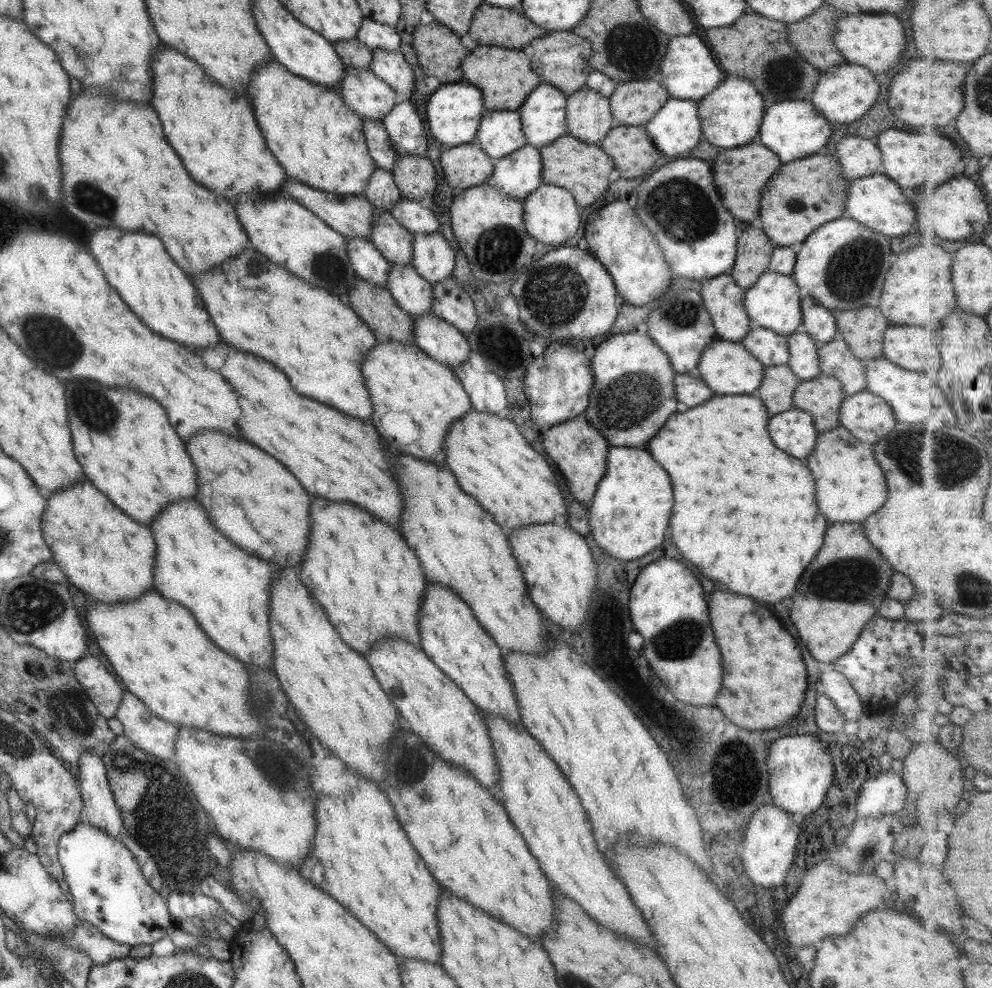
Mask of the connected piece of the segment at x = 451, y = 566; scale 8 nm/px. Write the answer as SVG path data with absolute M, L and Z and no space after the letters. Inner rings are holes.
M395 452L395 458L399 464L395 470L395 476L399 478L399 486L403 490L403 502L405 502L405 510L401 514L401 536L419 558L425 580L433 584L443 584L449 590L455 590L455 594L465 604L469 604L473 616L499 648L505 648L509 652L525 652L525 654L545 652L547 640L549 640L545 632L545 622L543 622L546 619L528 597L523 573L519 570L515 557L511 556L506 532L493 522L489 514L485 514L479 508L479 504L473 498L469 498L457 488L455 478L449 470L427 462L419 462L411 456L397 454L397 452Z

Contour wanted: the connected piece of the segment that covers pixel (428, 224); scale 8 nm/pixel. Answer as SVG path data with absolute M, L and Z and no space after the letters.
M399 198L399 202L389 208L389 212L411 235L432 234L439 231L437 217L433 215L428 205L418 201Z

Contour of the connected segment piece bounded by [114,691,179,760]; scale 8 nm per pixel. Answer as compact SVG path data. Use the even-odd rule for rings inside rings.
M123 692L114 718L123 727L122 735L138 750L161 760L173 760L178 729L158 720L136 696Z

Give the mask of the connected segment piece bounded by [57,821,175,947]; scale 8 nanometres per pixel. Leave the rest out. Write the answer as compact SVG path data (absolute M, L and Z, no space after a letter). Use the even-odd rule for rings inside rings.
M81 821L75 824L69 832L59 837L57 857L63 870L64 880L67 882L69 894L71 894L73 912L77 919L95 926L110 940L129 947L137 946L137 944L151 945L159 938L169 935L175 923L169 918L165 901L159 896L159 892L155 892L149 886L149 882L143 878L133 856L115 837L107 836L105 832Z

